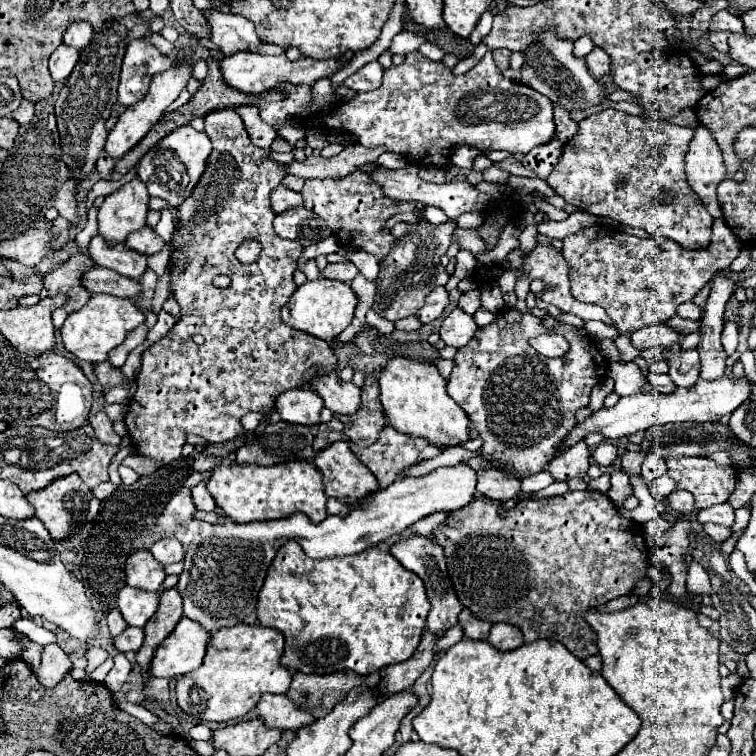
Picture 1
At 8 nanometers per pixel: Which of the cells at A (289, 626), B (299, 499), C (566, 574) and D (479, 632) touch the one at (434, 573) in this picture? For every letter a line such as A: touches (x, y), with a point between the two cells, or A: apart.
A: touches (418, 578)
B: apart
C: touches (447, 569)
D: touches (459, 614)

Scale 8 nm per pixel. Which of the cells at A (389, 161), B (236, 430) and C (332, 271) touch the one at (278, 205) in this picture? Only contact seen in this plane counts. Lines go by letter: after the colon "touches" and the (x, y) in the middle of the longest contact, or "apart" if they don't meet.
A: apart
B: touches (270, 201)
C: apart

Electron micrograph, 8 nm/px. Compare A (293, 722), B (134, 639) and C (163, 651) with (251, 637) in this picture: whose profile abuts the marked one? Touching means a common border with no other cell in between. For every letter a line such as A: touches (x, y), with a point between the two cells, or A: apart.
A: touches (266, 693)
B: apart
C: touches (201, 662)

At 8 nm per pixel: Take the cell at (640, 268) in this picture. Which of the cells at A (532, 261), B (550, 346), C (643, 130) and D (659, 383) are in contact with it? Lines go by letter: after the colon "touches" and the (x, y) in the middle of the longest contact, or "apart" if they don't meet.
A: touches (578, 299)
B: apart
C: touches (684, 247)
D: apart

